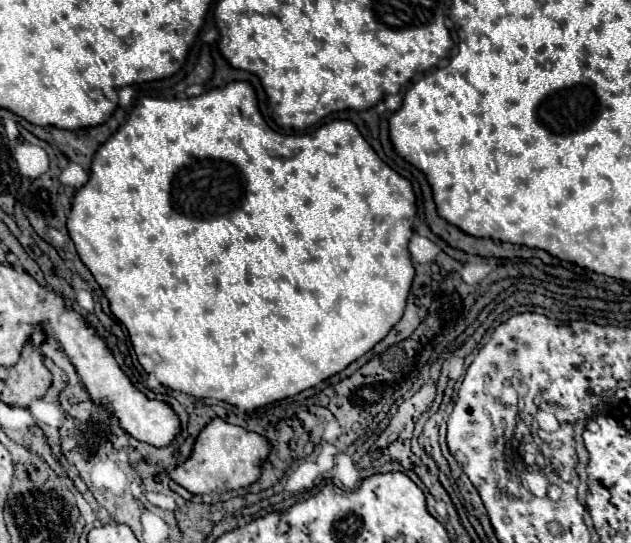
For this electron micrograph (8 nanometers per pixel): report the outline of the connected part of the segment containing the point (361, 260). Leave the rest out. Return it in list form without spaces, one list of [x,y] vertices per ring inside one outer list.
[[[232,82],[224,88],[214,88],[184,100],[140,98],[126,122],[94,154],[90,178],[72,198],[68,234],[80,260],[108,298],[112,316],[126,326],[136,358],[148,374],[172,390],[194,398],[214,398],[242,412],[252,412],[296,396],[344,370],[372,350],[400,320],[414,278],[414,266],[408,254],[412,218],[416,214],[414,200],[410,182],[376,156],[352,122],[334,120],[320,126],[316,134],[282,136],[264,122],[252,86],[248,82]]]

